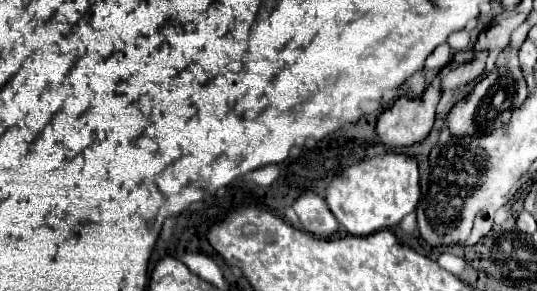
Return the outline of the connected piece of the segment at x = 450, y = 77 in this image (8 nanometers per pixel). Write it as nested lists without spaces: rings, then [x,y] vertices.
[[[485,52],[475,54],[475,58],[465,60],[465,62],[451,62],[445,68],[439,70],[437,78],[439,78],[439,86],[441,92],[449,92],[449,90],[459,90],[463,86],[467,86],[469,82],[473,82],[477,76],[483,74],[485,70]]]

